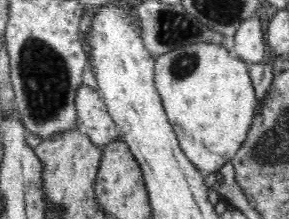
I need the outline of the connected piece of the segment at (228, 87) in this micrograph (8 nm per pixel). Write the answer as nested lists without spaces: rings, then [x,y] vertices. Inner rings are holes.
[[[193,43],[155,57],[154,83],[181,150],[203,174],[218,172],[246,140],[257,106],[249,64],[222,44]]]

